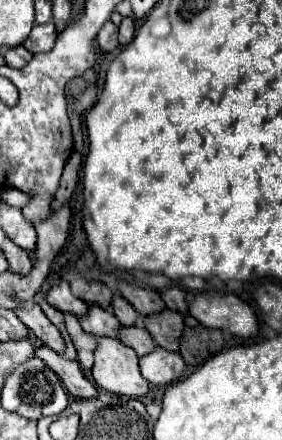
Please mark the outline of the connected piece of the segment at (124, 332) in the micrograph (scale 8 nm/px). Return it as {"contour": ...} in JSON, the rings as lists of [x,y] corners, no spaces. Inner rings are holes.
{"contour":[[[137,325],[121,327],[119,329],[119,339],[125,345],[133,347],[139,357],[143,357],[143,355],[147,355],[147,353],[151,353],[155,349],[155,343],[151,341],[151,335],[143,327],[137,327]]]}

